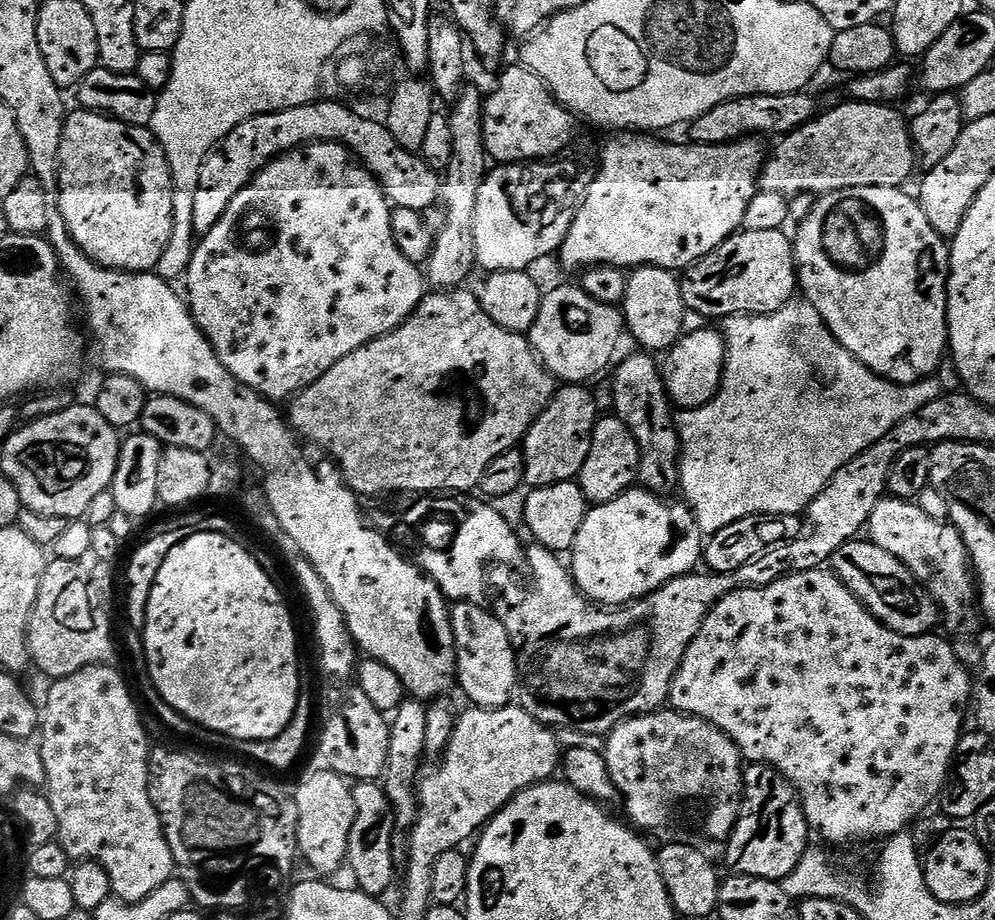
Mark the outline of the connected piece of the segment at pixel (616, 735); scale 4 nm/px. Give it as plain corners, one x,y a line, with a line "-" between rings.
675,710
645,712
643,716
632,716
613,728
606,737
603,754
619,799
624,799
627,819
637,829
660,828
667,820
682,815
687,808
696,807
704,811
704,832
710,839
724,842
731,836
744,800
746,761
735,742
718,730
718,726

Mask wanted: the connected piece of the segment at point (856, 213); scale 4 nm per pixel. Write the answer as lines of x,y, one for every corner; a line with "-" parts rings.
858,186
850,190
838,190
837,192
826,192
819,197
817,204
810,212
809,217
799,221
797,232
794,232
794,247
796,250
796,275
798,277
798,288
802,293
803,299
808,300
814,306
814,310
818,310
818,314
822,314
822,318
826,322
826,326
834,334
836,341
844,347
844,349
854,358
858,358
858,362
866,365
871,372
875,372
877,376
884,377
894,384
913,384
919,380
926,380
935,377
937,370
940,368
942,358
949,351
948,346
948,274
950,271
950,248
946,243
945,237
939,236
934,230
934,226
930,226
930,218
926,218
926,214
922,210
919,199
915,195
907,196
904,188
883,188
882,186

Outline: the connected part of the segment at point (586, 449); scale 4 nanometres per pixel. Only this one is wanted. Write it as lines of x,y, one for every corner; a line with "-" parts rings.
569,384
561,387
546,406
546,410
530,426
530,430
522,441
522,451
526,458
525,485
529,489
542,486
554,486
558,482
576,480
582,470
582,462
586,462
586,454
590,454
590,442
594,434
594,426
598,419
596,400
587,392
587,387

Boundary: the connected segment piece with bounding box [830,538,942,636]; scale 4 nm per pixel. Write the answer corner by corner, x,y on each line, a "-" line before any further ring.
857,538
844,544
832,555
831,571
856,595
865,608
877,616
890,630
907,636
927,636
942,620
940,607
930,593
910,574
910,570
894,554
886,554
871,539

